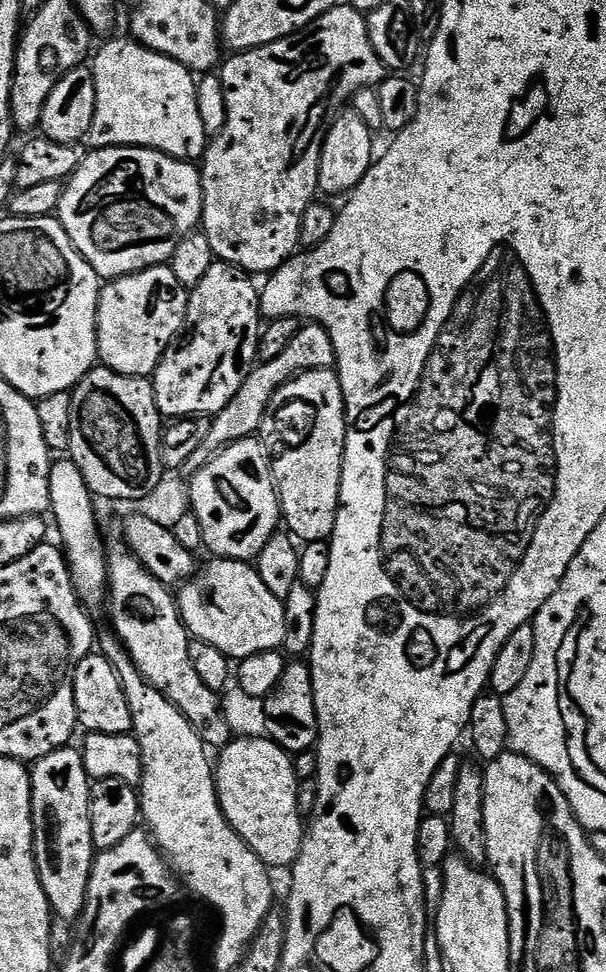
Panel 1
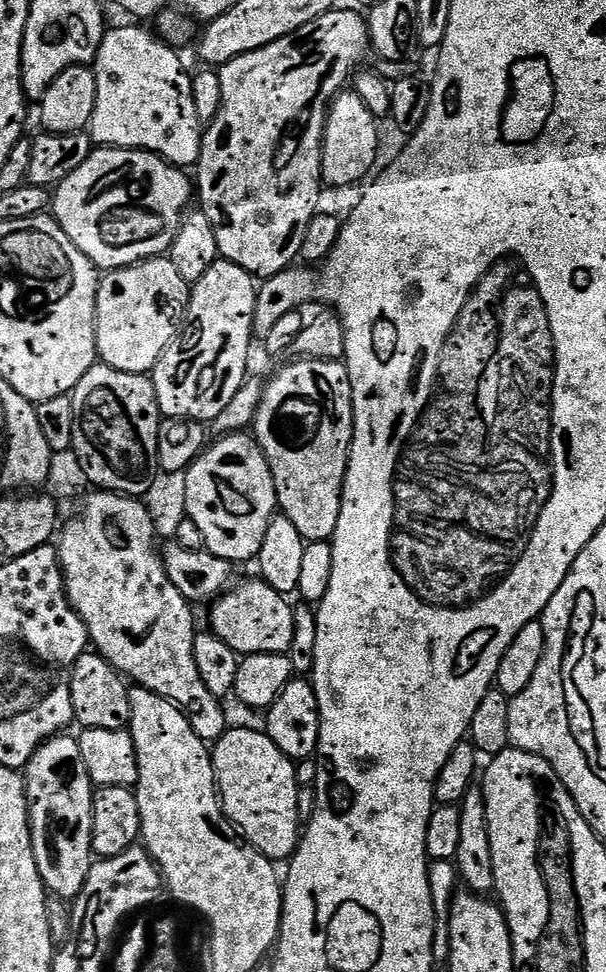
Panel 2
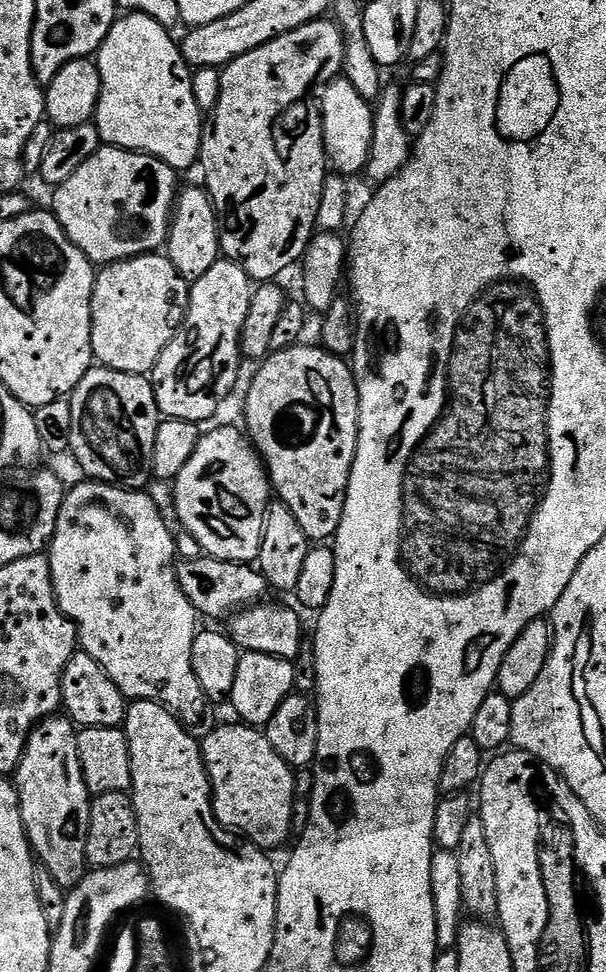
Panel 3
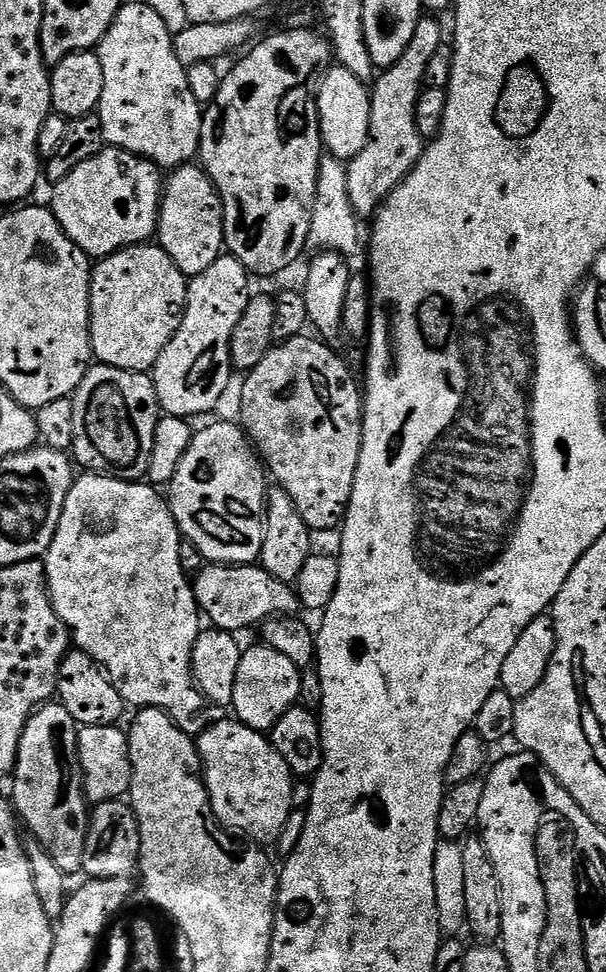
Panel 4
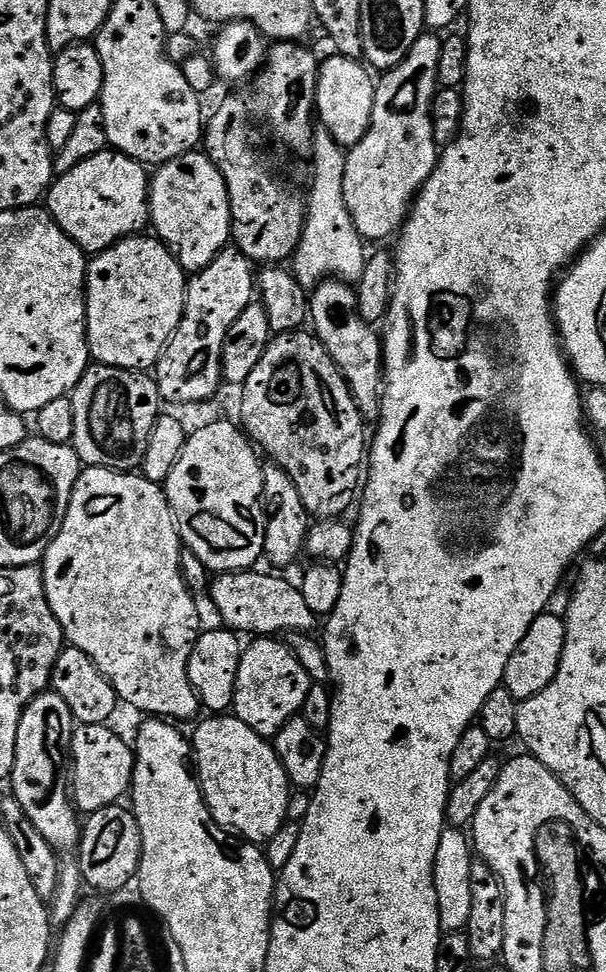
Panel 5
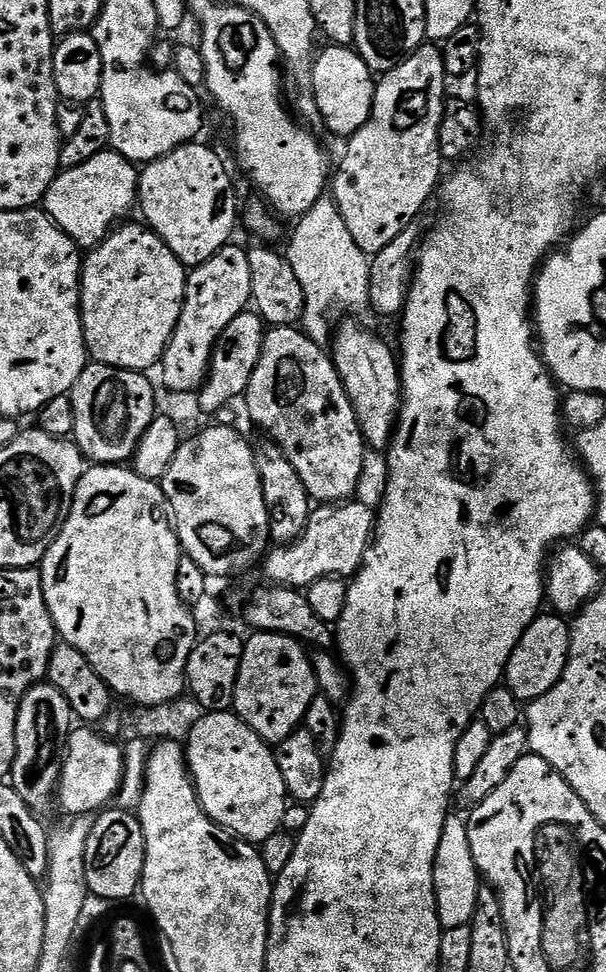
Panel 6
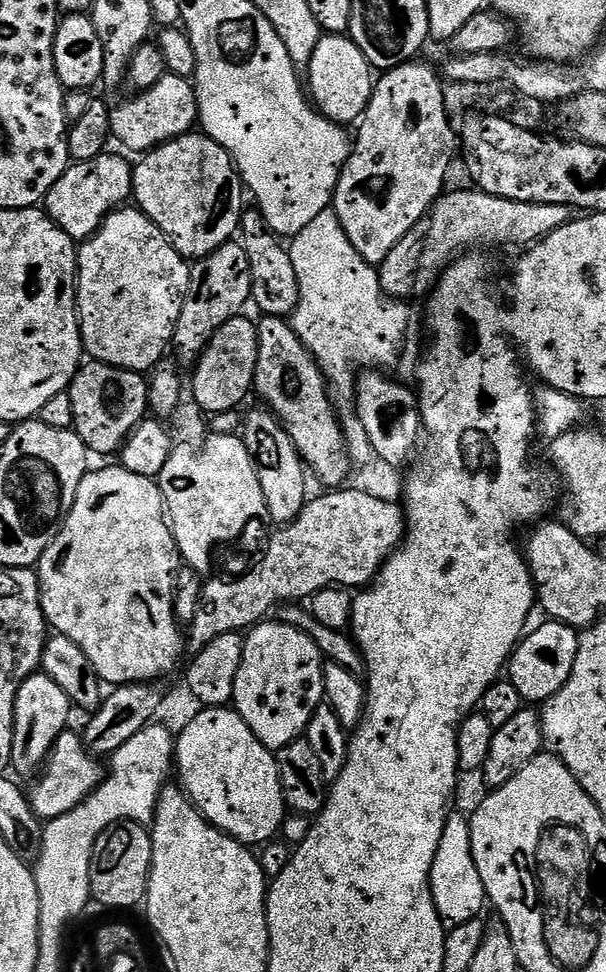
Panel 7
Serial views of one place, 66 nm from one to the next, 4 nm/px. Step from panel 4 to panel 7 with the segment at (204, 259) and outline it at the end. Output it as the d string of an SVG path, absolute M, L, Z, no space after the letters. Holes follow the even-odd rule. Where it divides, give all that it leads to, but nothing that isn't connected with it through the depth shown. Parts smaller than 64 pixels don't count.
M203 134L180 136L177 140L171 140L165 144L158 145L157 148L153 148L152 151L147 153L141 160L144 161L142 161L140 165L137 163L132 170L132 196L134 197L135 207L139 208L141 212L145 212L145 214L166 233L169 242L174 246L174 250L178 250L180 256L195 262L199 260L200 257L208 256L214 250L218 250L223 244L229 243L229 241L237 235L240 226L240 218L246 211L246 205L244 205L244 196L246 200L246 189L244 181L240 179L240 174L236 171L236 166L232 162L232 156L225 148L218 146L218 142L214 142L209 136Z

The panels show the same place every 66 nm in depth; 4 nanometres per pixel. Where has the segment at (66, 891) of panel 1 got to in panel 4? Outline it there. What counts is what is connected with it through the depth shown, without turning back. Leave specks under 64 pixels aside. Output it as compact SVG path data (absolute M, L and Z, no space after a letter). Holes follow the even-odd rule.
M49 702L36 709L26 722L18 746L16 767L11 777L10 800L14 812L32 831L31 839L44 847L58 870L79 873L84 866L86 834L90 805L84 794L84 774L76 750L78 725L59 702Z

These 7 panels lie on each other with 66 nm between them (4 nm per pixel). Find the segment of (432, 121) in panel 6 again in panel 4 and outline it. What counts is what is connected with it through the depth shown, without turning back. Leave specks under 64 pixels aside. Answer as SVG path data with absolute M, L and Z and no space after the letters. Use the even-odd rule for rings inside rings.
M421 18L406 54L402 54L402 58L393 68L381 71L380 81L378 76L375 81L376 88L374 84L371 89L372 105L368 141L362 154L347 161L350 202L357 217L371 217L384 203L384 199L412 173L412 167L424 155L426 140L420 135L420 127L416 121L416 107L420 101L420 93L426 84L428 63L435 58L442 47L440 24L436 20L439 19Z

